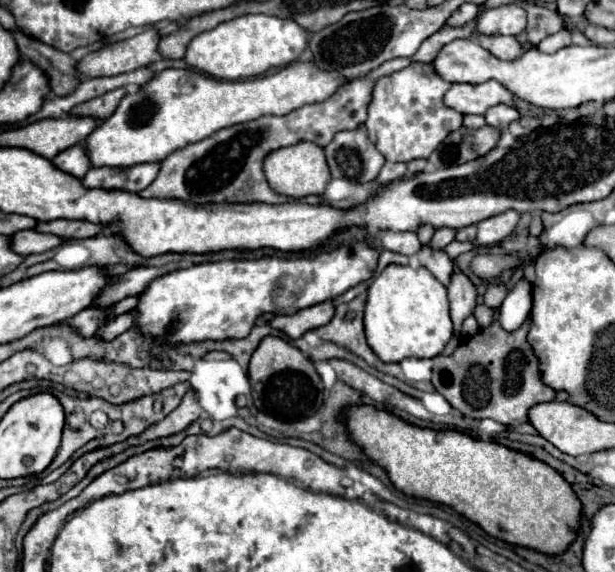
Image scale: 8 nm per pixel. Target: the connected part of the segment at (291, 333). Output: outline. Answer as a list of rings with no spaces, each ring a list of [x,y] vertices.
[[[325,301],[319,305],[307,307],[303,311],[297,311],[295,315],[277,315],[271,321],[271,327],[277,331],[283,331],[289,339],[299,339],[307,331],[329,323],[333,313],[335,313],[335,305],[331,301]]]

